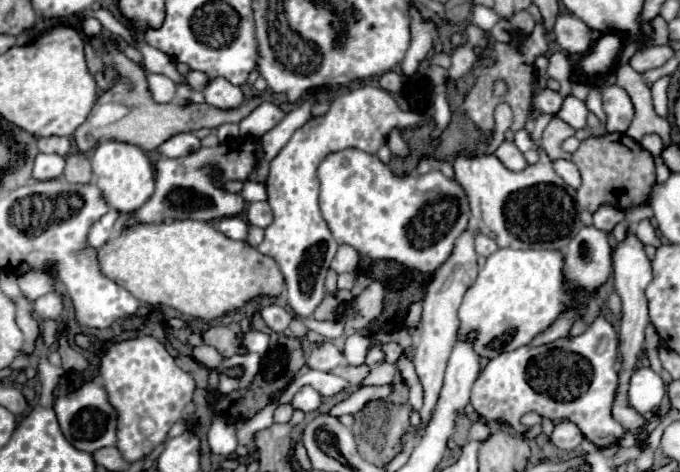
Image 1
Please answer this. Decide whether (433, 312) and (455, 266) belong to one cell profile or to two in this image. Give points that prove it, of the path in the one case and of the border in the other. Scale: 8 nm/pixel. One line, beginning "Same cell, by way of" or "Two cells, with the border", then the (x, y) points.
Same cell, by way of (452, 293)

